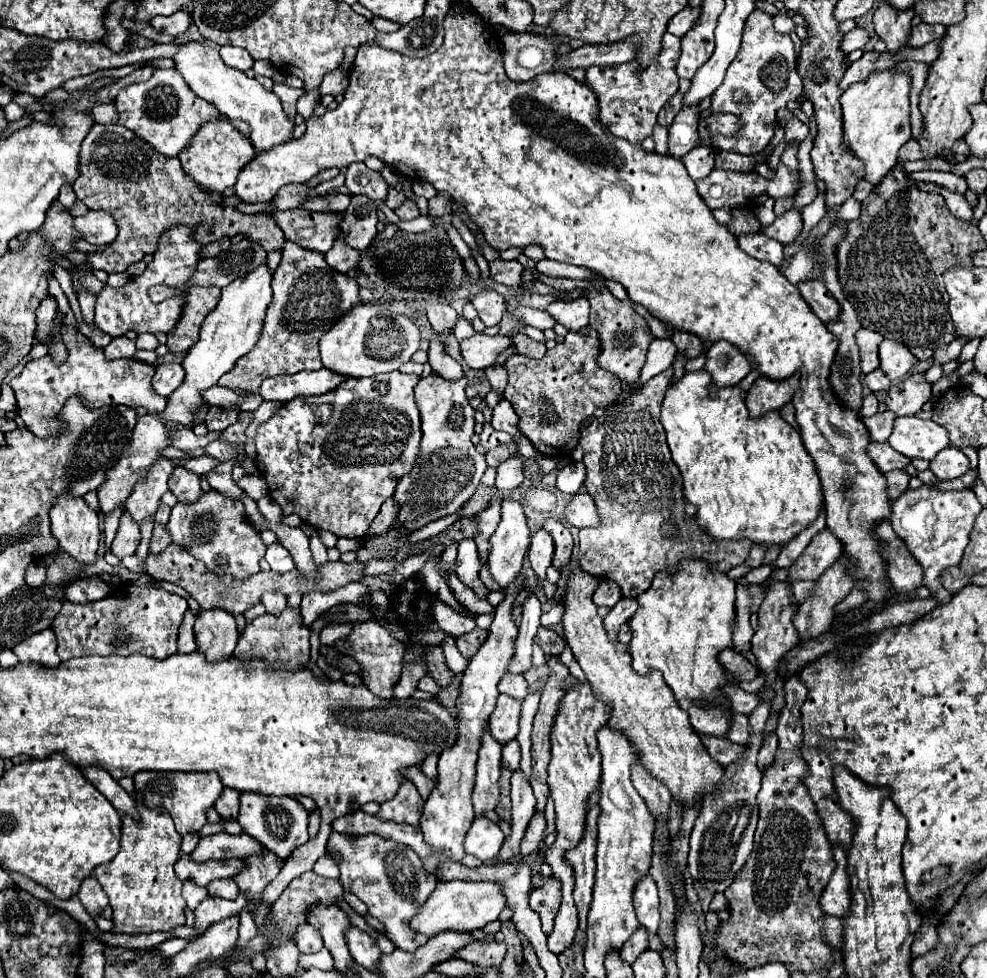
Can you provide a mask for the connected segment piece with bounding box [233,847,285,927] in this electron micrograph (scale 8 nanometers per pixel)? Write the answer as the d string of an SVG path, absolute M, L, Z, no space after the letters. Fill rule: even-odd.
M263 847L261 855L249 855L243 859L243 863L243 871L235 875L233 881L237 883L239 891L245 893L247 907L253 913L257 927L263 927L269 919L267 915L271 913L271 903L263 903L263 891L279 875L285 861Z

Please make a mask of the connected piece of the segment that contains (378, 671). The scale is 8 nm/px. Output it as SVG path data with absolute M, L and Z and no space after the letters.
M375 619L355 621L351 635L345 637L345 639L335 641L335 649L343 655L353 657L361 665L361 679L373 695L377 695L381 699L391 699L393 697L393 687L401 677L403 643L397 641L385 627L381 627Z

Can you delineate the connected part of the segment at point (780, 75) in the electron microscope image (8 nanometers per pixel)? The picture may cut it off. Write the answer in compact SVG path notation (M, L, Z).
M755 9L747 21L745 21L745 29L743 29L743 43L741 49L737 53L737 57L733 59L733 63L727 69L727 75L723 79L723 83L719 85L719 89L713 93L711 99L711 109L713 113L733 113L739 117L741 121L741 131L737 137L723 137L723 135L715 135L711 141L717 149L721 151L735 151L741 155L757 155L761 153L777 127L777 109L787 107L789 101L795 101L799 95L803 93L803 83L801 77L795 71L795 49L793 49L793 41L789 35L781 35L773 29L773 17L761 9Z

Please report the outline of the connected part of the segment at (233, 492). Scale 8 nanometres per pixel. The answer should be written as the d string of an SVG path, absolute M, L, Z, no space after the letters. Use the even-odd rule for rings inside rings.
M233 461L221 463L221 465L215 467L213 471L209 471L207 477L209 477L209 483L211 483L211 487L213 487L215 491L219 491L221 495L225 495L225 497L229 497L229 499L239 501L239 499L245 495L245 491L231 479L231 469L233 469L233 465L235 465Z

